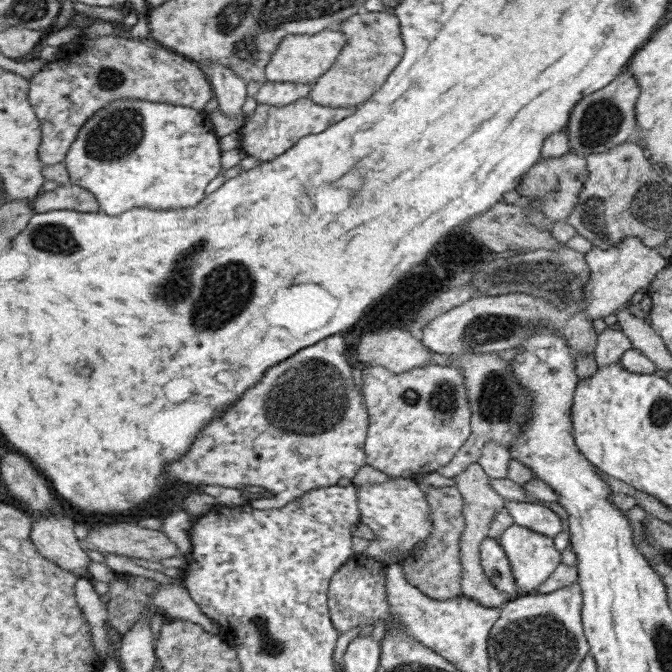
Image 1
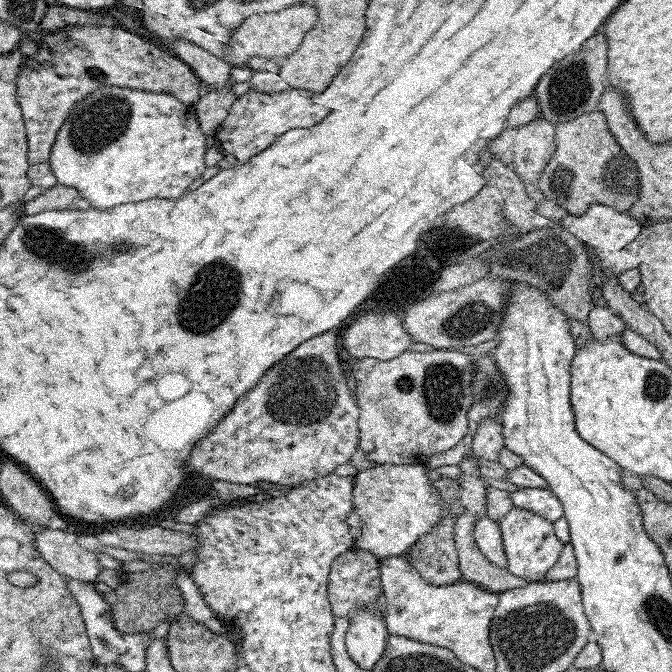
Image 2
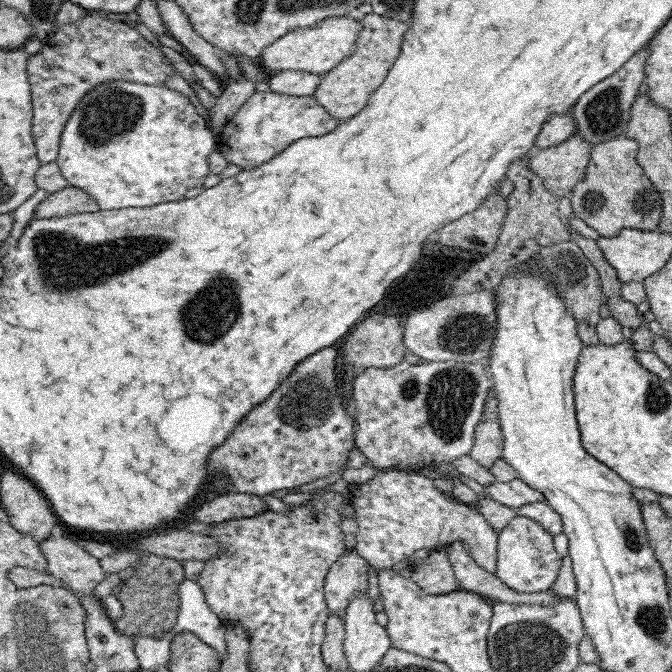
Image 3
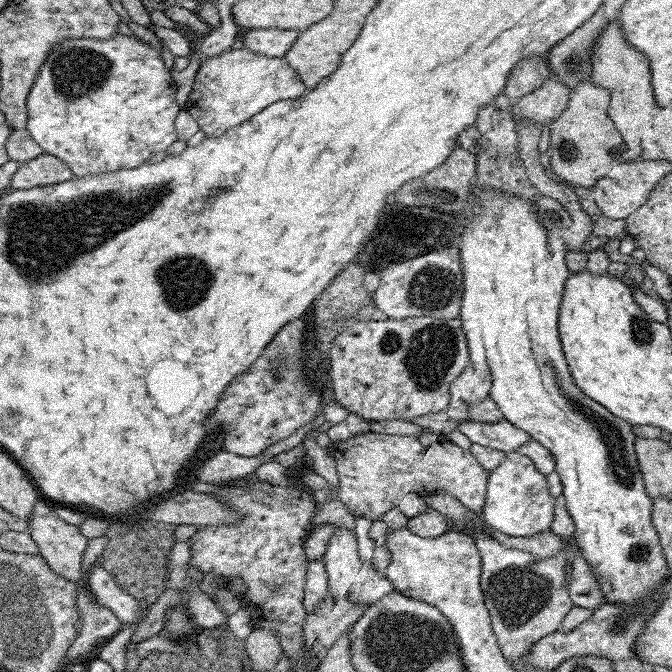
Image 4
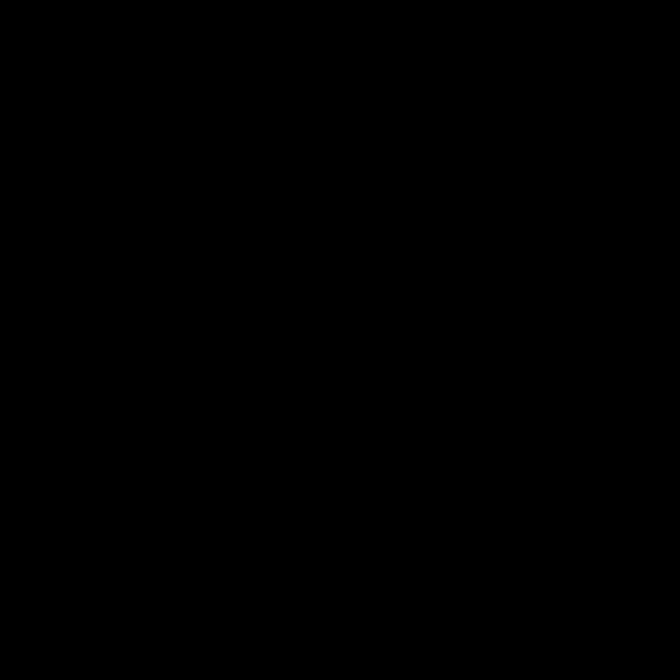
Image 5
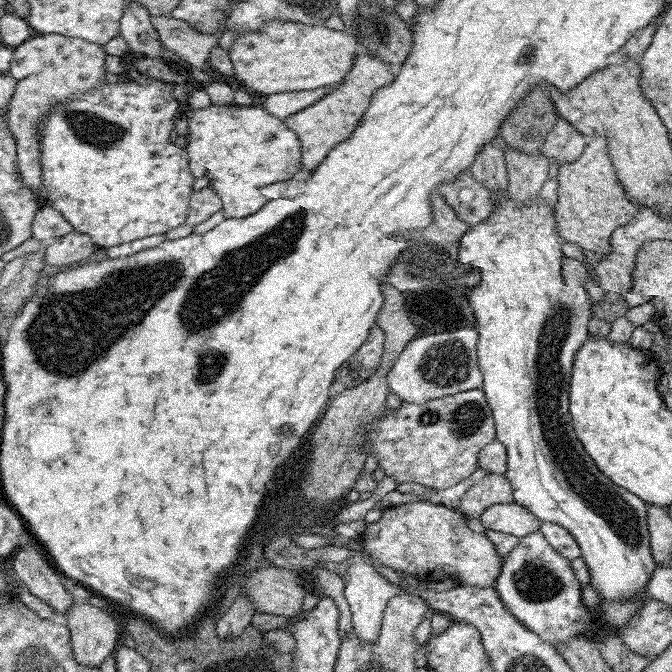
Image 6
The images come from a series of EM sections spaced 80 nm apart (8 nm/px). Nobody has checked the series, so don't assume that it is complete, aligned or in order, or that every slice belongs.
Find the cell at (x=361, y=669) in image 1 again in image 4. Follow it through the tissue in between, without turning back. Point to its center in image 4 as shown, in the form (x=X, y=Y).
(x=363, y=586)

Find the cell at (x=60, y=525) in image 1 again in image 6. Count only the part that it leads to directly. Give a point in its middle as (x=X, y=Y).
(x=94, y=633)

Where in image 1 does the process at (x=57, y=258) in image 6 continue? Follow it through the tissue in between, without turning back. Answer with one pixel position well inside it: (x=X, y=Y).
(x=75, y=198)

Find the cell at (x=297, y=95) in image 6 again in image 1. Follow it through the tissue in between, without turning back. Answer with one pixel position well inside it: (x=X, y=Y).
(x=283, y=94)

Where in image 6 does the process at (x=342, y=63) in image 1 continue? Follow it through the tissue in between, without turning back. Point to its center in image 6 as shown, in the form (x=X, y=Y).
(x=322, y=127)

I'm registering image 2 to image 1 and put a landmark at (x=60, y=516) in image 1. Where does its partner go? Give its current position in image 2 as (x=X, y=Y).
(x=59, y=515)

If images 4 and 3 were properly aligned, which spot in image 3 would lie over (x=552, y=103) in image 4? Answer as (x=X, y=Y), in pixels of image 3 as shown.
(x=580, y=149)

